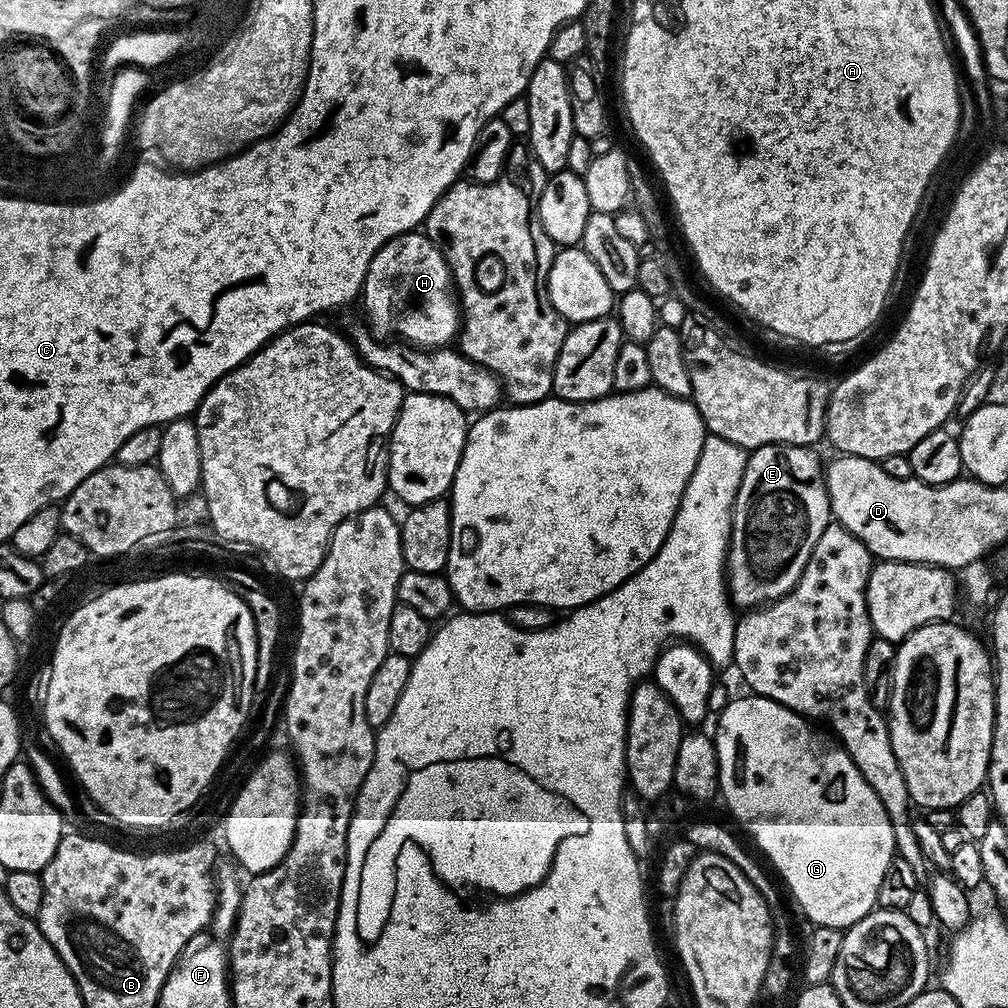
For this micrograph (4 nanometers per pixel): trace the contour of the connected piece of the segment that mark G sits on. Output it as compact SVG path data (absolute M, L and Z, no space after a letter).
M755 694L747 695L740 696L737 700L736 697L729 699L727 706L718 716L720 725L717 726L716 732L714 731L714 739L720 763L719 795L722 800L724 796L729 810L736 815L737 822L752 835L753 842L768 855L769 862L776 867L777 874L784 879L785 886L792 891L792 896L800 903L801 910L813 920L811 923L821 928L846 930L877 907L876 899L878 898L878 886L882 883L882 874L886 874L886 866L890 866L893 856L897 855L890 818L886 814L882 802L878 802L878 794L874 794L874 790L868 785L866 778L862 778L858 766L854 766L848 751L831 735L823 736L816 729L819 727L813 726L805 717L770 698Z

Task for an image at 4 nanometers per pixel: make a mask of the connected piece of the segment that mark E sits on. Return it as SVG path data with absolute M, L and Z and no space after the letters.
M767 444L748 452L746 470L732 507L732 540L728 544L726 583L735 607L751 610L785 596L802 578L810 554L830 522L832 503L828 501L826 468L811 447L803 444Z

